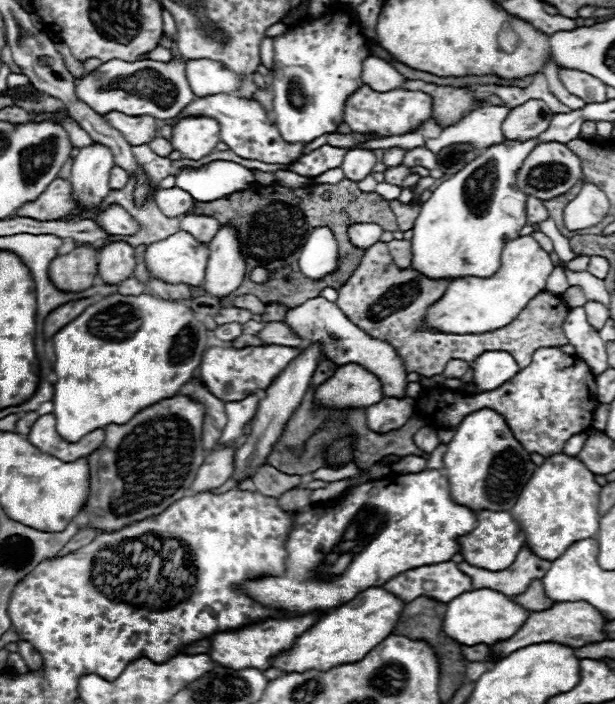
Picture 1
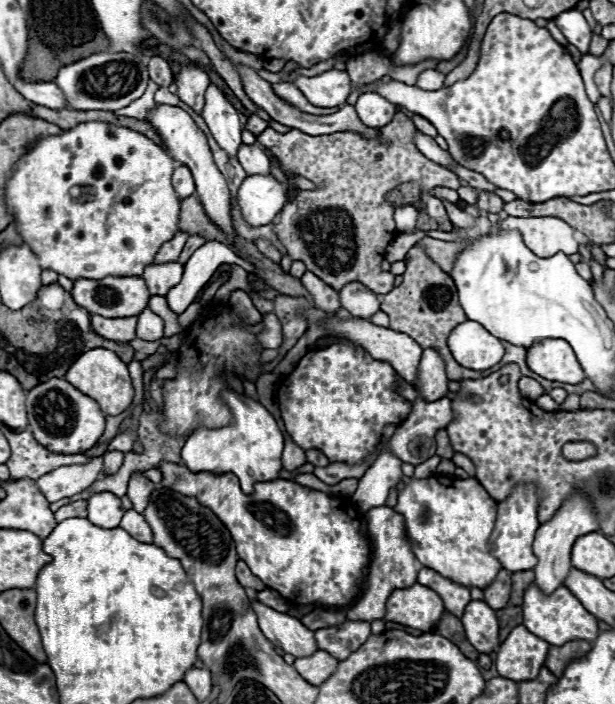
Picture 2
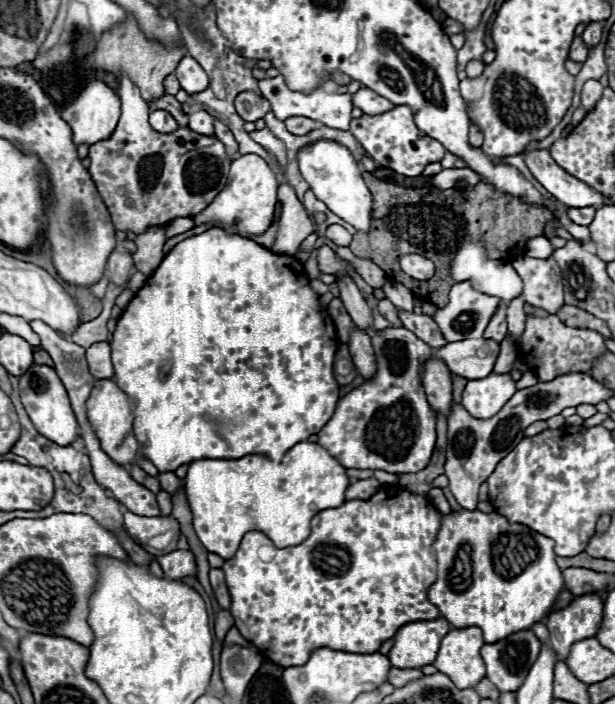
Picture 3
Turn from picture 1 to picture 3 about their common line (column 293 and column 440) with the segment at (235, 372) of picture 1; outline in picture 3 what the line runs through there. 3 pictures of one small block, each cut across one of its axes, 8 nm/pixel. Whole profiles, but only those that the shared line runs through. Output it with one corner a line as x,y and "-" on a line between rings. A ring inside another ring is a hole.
486,338
448,342
446,346
436,350
436,358
444,360
454,376
462,376
466,380
486,378
500,352
500,344

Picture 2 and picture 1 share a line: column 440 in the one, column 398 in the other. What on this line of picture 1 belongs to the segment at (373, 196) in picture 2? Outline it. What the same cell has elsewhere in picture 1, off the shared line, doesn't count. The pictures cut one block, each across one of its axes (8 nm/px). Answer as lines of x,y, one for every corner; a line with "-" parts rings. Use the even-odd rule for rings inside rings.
400,166
400,170
398,170
398,172
396,172
394,168
392,168
392,170
388,168
388,170
384,172
384,176
386,176
386,182
401,187
402,180
406,178
406,168
404,168
404,166
-
394,200
394,212
396,212
396,222
398,222
400,232
406,232
414,226
416,216
420,212
420,204
410,206
410,204
400,204
398,200

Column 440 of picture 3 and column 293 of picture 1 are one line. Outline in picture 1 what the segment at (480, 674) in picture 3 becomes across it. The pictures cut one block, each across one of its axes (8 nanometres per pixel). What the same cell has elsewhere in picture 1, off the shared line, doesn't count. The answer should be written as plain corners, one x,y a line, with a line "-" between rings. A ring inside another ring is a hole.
368,588
360,592
354,600
344,606
326,612
318,618
314,626
310,626
302,636
294,640
290,650
280,652
270,660
272,668
278,668
286,674
306,672
306,670
330,670
332,666
344,662
356,662
364,658
376,644
380,644
386,636
392,634
392,628
404,608
404,602
386,592
384,588

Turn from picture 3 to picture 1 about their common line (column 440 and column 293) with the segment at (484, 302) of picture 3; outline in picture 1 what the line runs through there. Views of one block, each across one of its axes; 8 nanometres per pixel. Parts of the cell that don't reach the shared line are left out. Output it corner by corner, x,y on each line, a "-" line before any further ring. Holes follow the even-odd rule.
310,298
304,304
290,308
286,312
284,322
304,340
304,344
322,344
322,352
326,360
332,360
336,366
344,364
360,364
372,374
376,374
382,382
382,392
384,396
394,396
402,398
404,388
406,388
406,372
402,360
396,356
394,348
388,342
382,340
372,340
366,332
356,328
338,308
334,302
328,302
326,298

